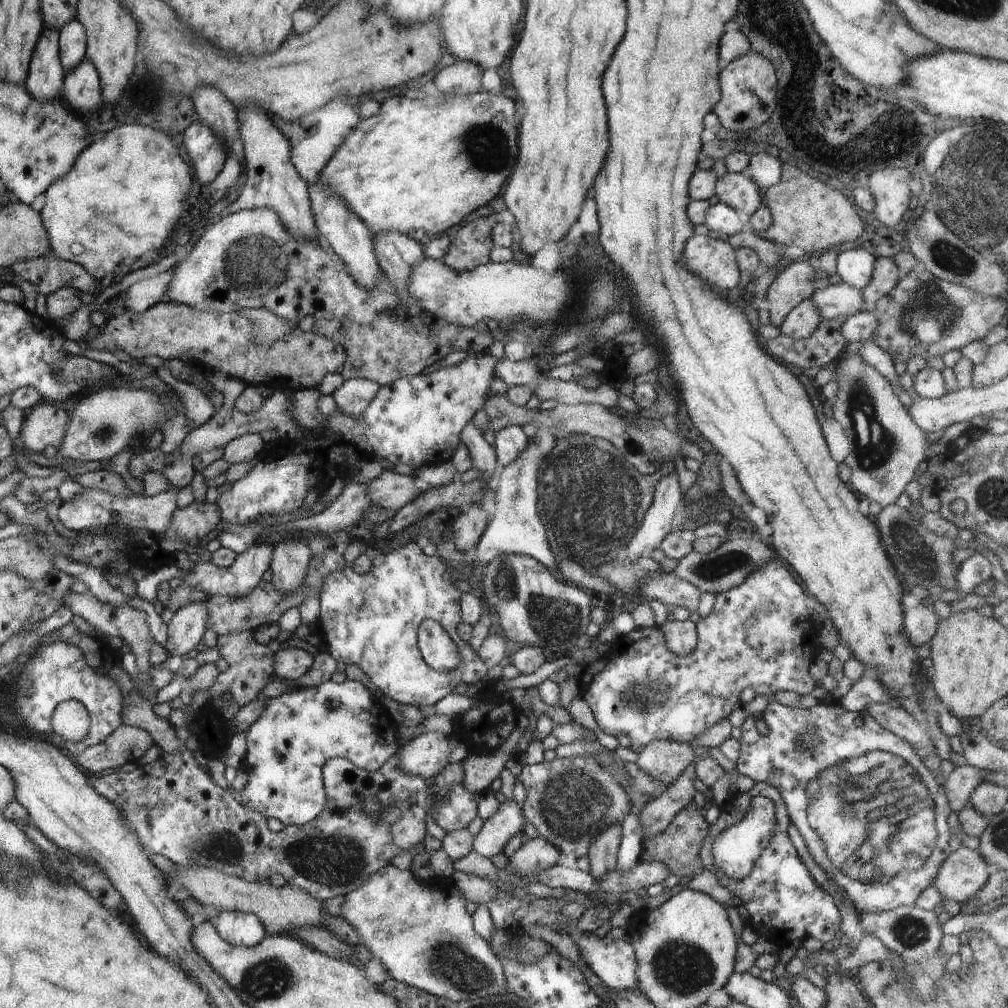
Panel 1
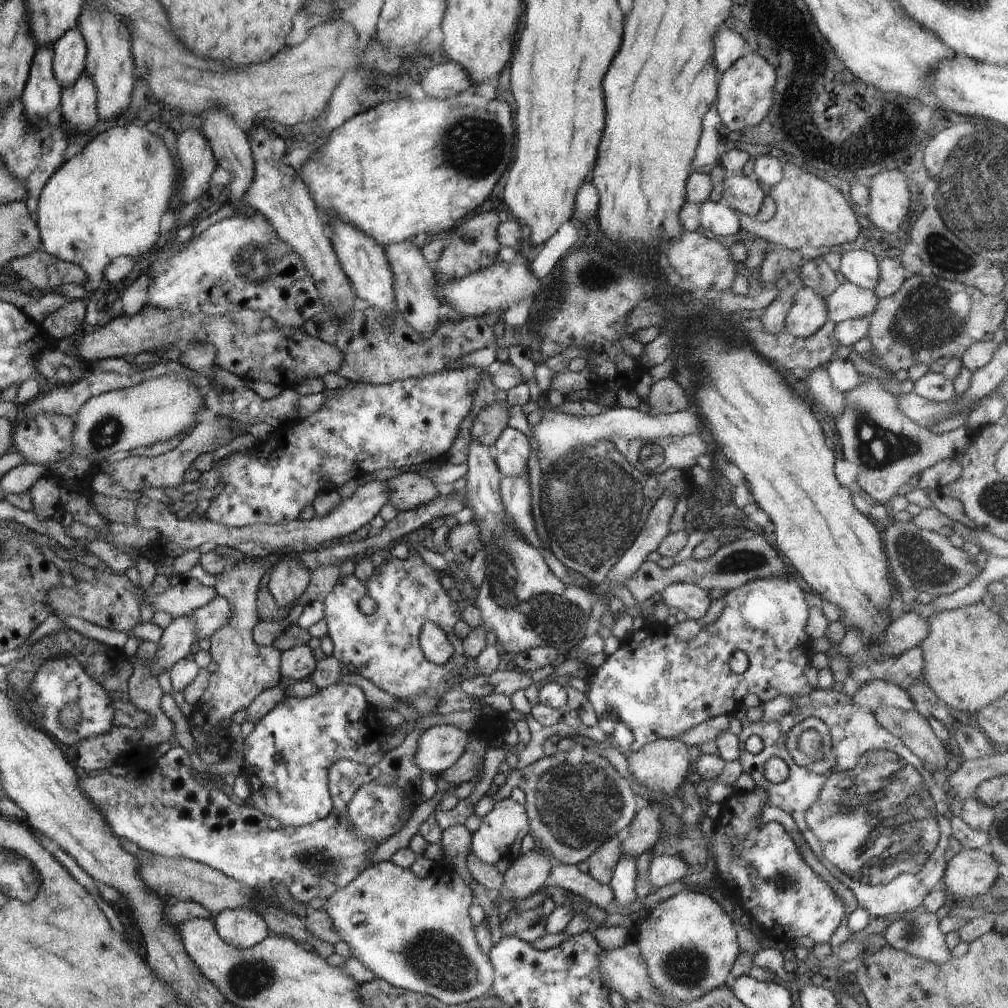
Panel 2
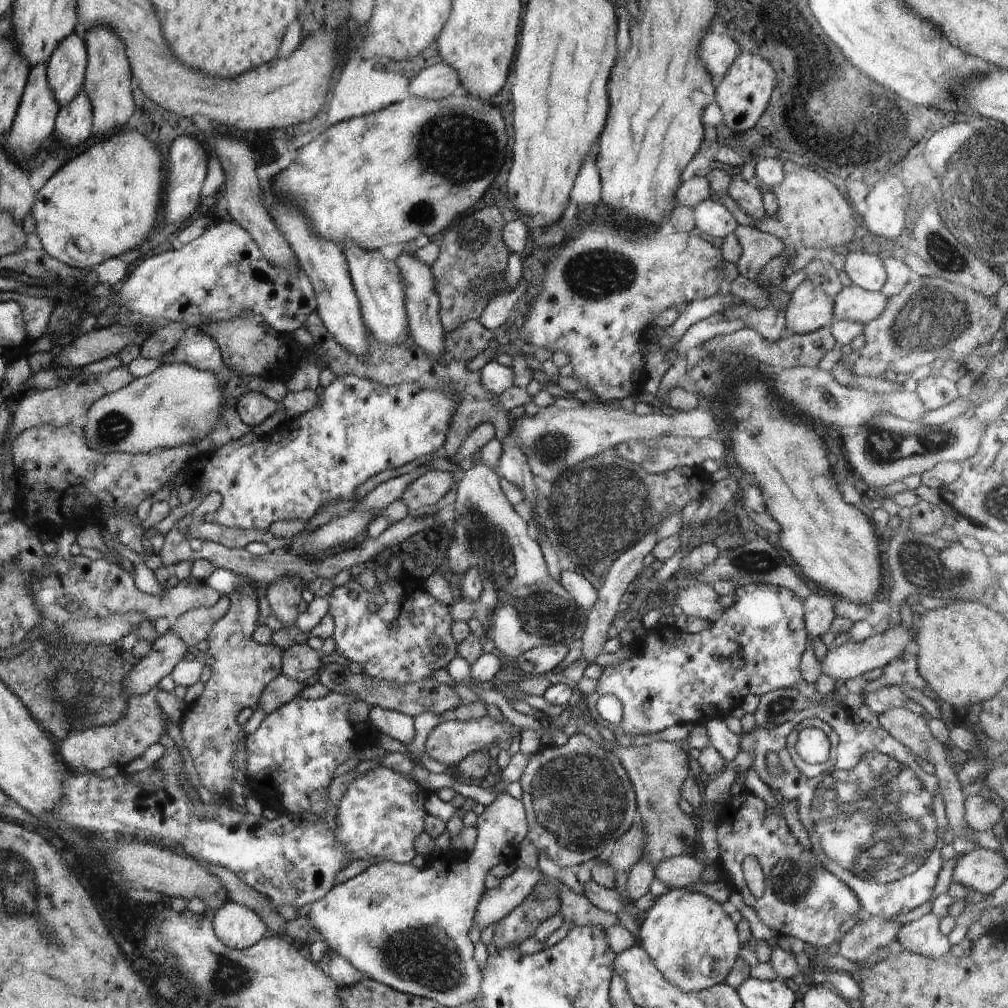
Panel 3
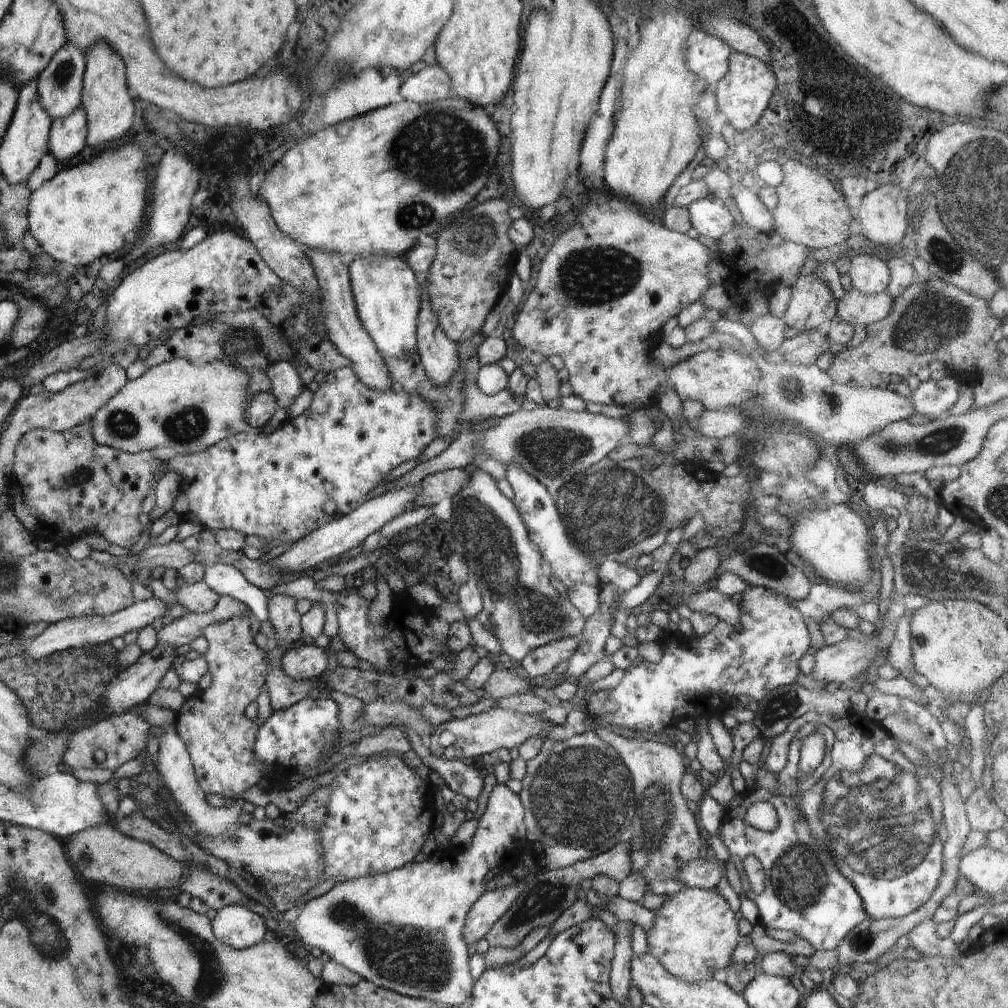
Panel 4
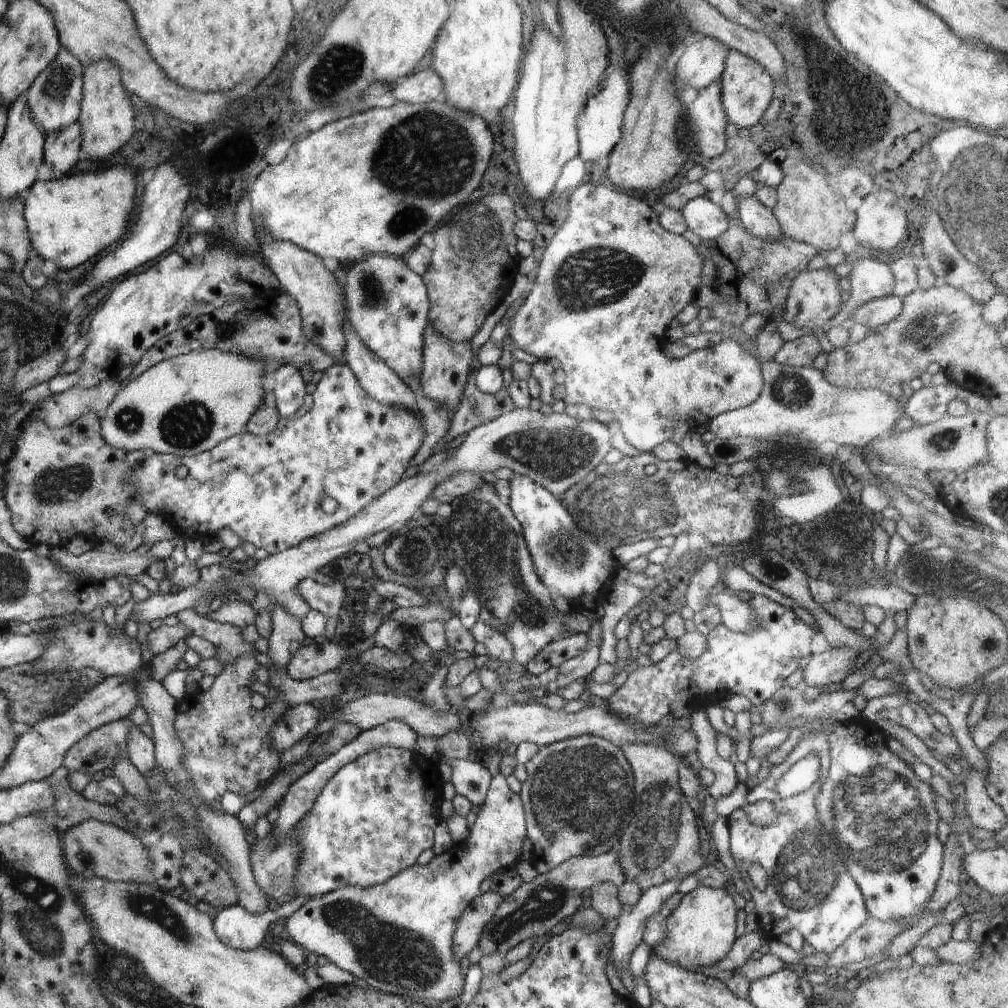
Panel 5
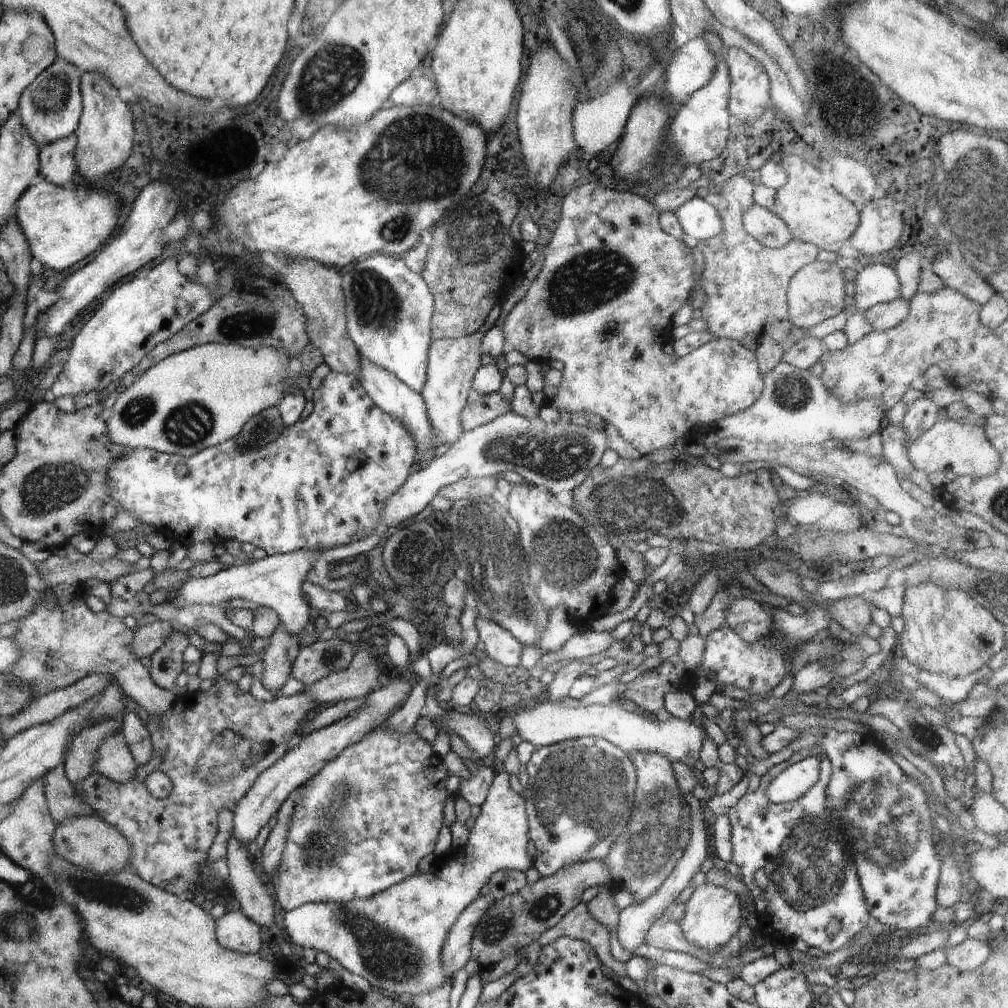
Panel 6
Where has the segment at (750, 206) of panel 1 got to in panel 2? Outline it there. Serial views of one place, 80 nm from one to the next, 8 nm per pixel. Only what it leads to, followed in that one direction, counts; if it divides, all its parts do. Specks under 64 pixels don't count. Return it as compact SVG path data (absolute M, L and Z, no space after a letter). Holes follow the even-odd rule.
M746 175L725 178L722 186L718 186L722 192L722 200L734 211L747 217L756 217L760 212L767 191L753 178Z

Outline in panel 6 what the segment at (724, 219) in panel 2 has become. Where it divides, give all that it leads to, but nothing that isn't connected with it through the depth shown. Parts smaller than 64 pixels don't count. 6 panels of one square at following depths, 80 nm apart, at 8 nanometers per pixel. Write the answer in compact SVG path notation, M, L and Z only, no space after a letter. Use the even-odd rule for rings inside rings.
M693 197L682 204L675 214L682 231L697 241L711 240L723 232L723 223L717 208L702 198Z

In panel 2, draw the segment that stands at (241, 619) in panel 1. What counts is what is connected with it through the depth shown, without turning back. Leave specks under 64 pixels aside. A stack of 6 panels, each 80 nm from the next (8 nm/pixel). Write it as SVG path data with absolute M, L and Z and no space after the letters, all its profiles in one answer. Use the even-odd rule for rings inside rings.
M217 595L208 604L193 610L191 614L197 622L197 640L211 637L218 629L229 624L233 610L231 604Z

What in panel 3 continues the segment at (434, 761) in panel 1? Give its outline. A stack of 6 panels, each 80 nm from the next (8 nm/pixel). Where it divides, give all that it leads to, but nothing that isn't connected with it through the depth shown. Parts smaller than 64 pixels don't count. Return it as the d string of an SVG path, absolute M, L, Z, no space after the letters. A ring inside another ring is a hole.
M488 715L470 722L441 722L438 723L436 728L433 728L432 732L427 736L423 752L437 763L453 768L460 761L463 761L468 754L480 749L490 750L489 748L494 743L498 743L500 748L508 748L508 746L510 746L510 741L512 741L509 734L511 730L515 730L519 735L520 729L513 727L512 725L509 727L509 725L495 723Z

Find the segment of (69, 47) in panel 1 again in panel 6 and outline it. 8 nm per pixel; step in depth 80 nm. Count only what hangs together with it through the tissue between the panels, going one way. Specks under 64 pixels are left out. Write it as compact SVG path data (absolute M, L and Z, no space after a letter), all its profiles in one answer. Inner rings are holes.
M58 58L23 93L23 97L19 101L18 112L24 128L31 134L32 140L39 146L40 151L48 144L68 139L78 130L80 114L83 114L83 98L80 98L80 76L82 76L80 68Z

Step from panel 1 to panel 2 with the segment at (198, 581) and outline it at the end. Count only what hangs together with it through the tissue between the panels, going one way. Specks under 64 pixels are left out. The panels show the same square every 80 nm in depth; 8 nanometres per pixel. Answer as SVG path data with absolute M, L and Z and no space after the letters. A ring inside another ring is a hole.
M242 559L235 565L222 569L218 574L214 575L216 577L215 589L217 594L222 595L231 604L233 615L228 625L218 629L210 637L211 646L209 651L212 654L213 661L218 664L218 669L212 673L208 688L194 706L194 710L188 719L193 745L200 755L200 760L206 763L208 768L214 762L225 760L232 750L232 738L229 735L232 715L238 710L246 710L256 696L260 696L260 693L264 692L264 689L272 688L283 680L279 669L281 651L273 646L261 647L253 642L253 628L259 619L256 600L260 590L260 580L264 578L264 574L268 569L267 564L262 559Z

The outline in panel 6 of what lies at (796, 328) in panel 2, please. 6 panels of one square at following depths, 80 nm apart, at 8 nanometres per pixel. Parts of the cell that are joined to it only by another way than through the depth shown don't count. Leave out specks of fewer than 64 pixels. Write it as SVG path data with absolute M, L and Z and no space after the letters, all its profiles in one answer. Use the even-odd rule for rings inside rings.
M818 260L800 268L792 276L787 291L787 314L792 326L812 329L824 320L840 315L846 307L845 277L836 263L823 263Z

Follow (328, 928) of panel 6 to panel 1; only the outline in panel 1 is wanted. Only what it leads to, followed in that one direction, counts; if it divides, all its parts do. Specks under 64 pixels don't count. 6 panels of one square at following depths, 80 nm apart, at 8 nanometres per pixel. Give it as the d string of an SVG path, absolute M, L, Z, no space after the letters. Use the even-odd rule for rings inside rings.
M512 800L502 803L499 806L498 812L488 820L485 820L480 832L474 836L473 849L489 859L494 856L494 854L502 853L504 847L508 844L508 840L510 840L512 836L524 832L524 819L522 818L522 812L520 810L520 806ZM392 863L383 866L376 874L373 874L362 886L356 890L349 892L346 896L346 902L342 906L340 916L354 926L360 934L362 944L368 946L372 952L372 957L382 960L384 966L388 968L390 977L395 978L401 983L408 984L408 986L416 987L417 989L428 992L432 996L437 996L443 999L451 1000L452 1002L460 1002L462 1000L472 1000L484 998L487 996L498 995L504 992L507 982L505 981L503 966L496 956L495 952L490 948L490 945L474 930L473 918L466 911L465 904L467 900L464 895L454 886L452 877L438 877L435 876L431 882L424 884L426 886L419 886L414 880L413 873L410 869L399 869Z

